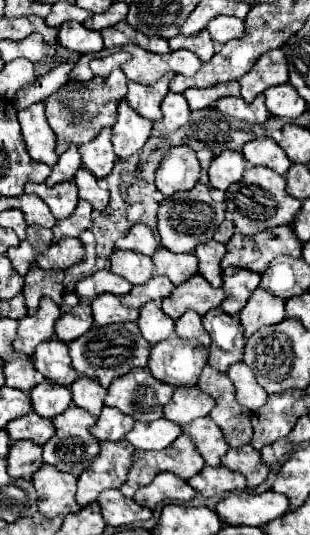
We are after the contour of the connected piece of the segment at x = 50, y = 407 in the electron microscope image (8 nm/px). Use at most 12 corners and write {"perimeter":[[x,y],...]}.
{"perimeter":[[44,380],[32,388],[34,412],[54,418],[72,406],[70,388]]}

